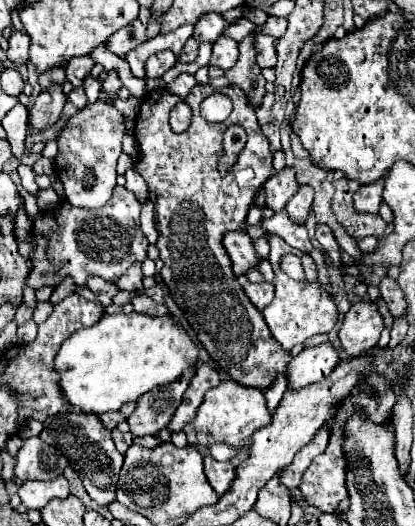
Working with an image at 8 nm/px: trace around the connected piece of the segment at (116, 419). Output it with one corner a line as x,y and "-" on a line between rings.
106,412
106,414
100,414
98,418
100,418
100,422
102,422
108,430
112,430
112,428
116,428
120,422
124,422
124,416
122,416
120,412

